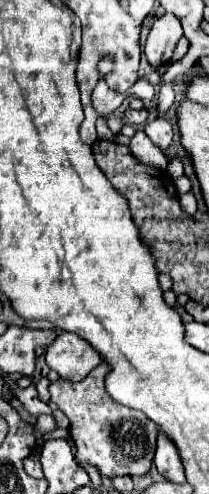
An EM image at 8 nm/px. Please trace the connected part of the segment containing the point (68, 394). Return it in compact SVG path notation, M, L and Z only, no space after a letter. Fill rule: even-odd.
M101 362L85 380L65 382L57 380L51 384L51 402L71 420L71 438L75 442L75 458L99 468L103 476L143 476L153 466L157 424L143 412L125 408L111 400L105 390L105 376L111 370L109 364Z

